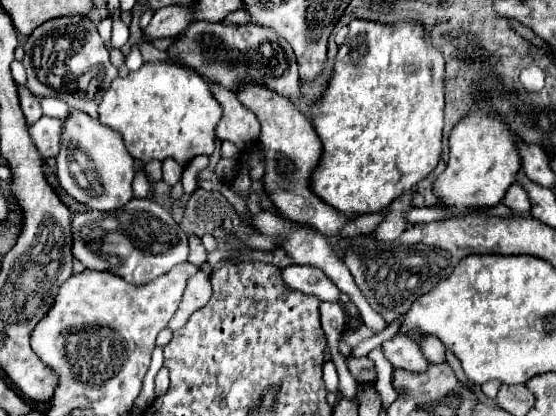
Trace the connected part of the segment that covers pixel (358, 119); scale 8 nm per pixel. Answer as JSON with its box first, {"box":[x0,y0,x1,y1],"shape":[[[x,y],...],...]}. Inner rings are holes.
{"box":[310,19,444,215],"shape":[[[352,19],[348,27],[350,27],[350,33],[346,35],[346,41],[338,49],[328,87],[322,93],[322,97],[312,105],[312,127],[322,141],[322,157],[318,161],[318,167],[310,175],[310,179],[312,179],[314,195],[318,195],[324,203],[328,203],[330,207],[334,207],[336,211],[340,211],[344,215],[364,215],[364,213],[376,213],[376,211],[388,209],[388,205],[392,201],[396,201],[400,195],[412,191],[416,187],[416,183],[422,181],[438,165],[440,153],[442,153],[442,119],[444,119],[444,113],[442,113],[442,109],[444,109],[444,83],[442,83],[444,59],[442,59],[442,53],[438,53],[438,49],[434,49],[430,45],[430,41],[424,39],[424,29],[420,25],[414,25],[414,23],[382,25],[382,23],[374,23],[374,21]]]}

